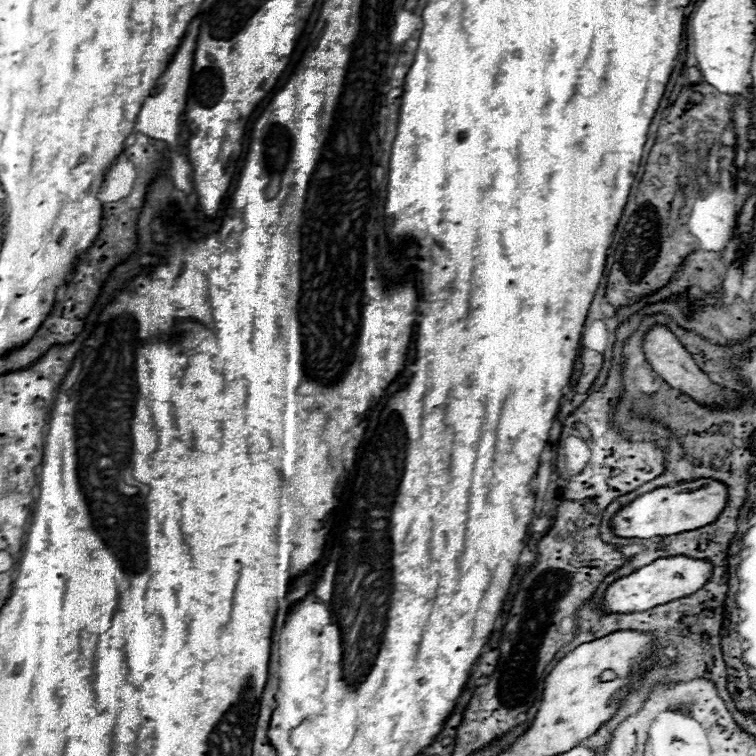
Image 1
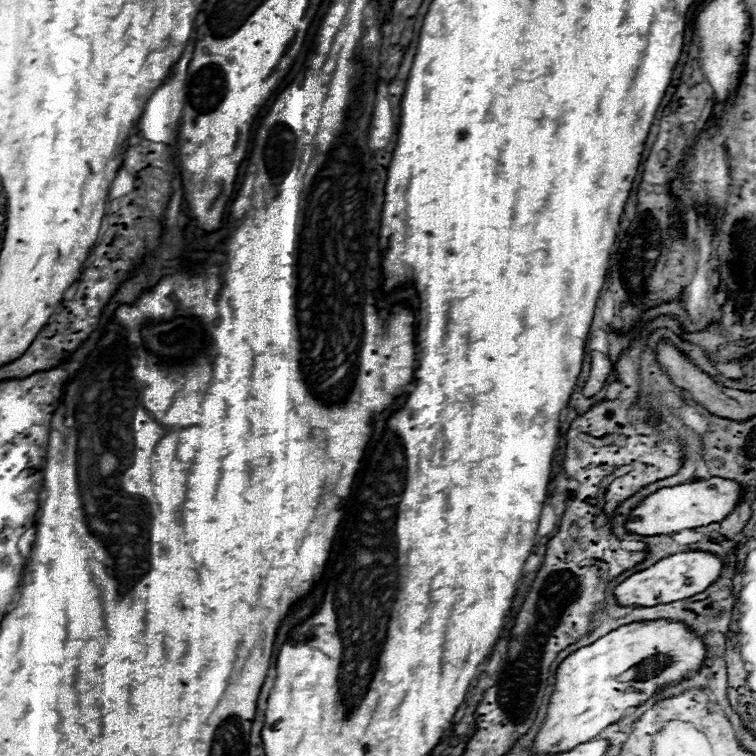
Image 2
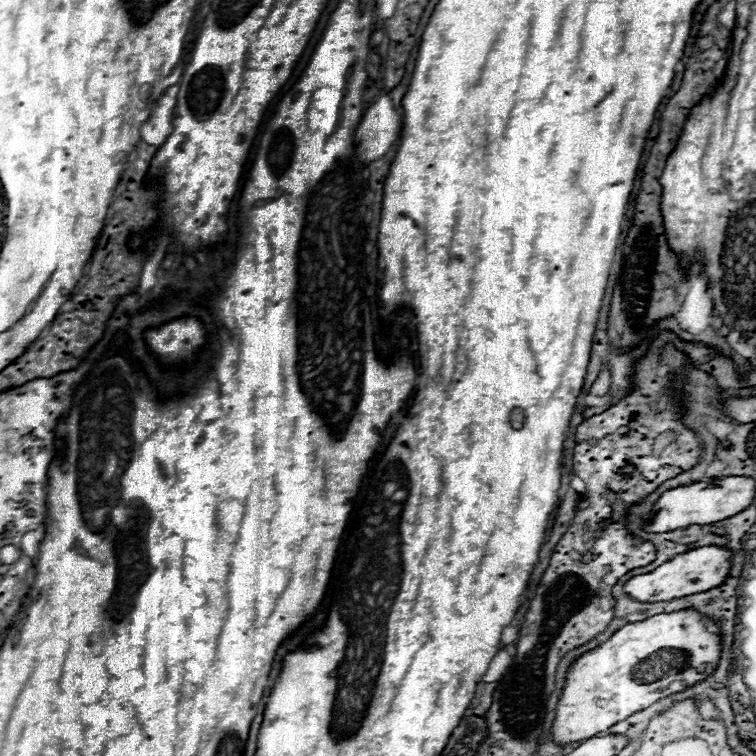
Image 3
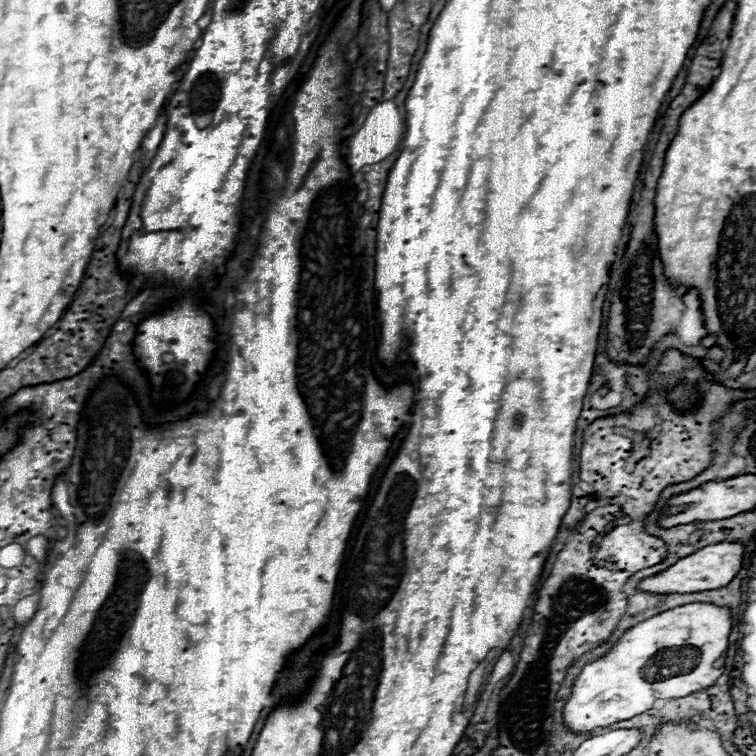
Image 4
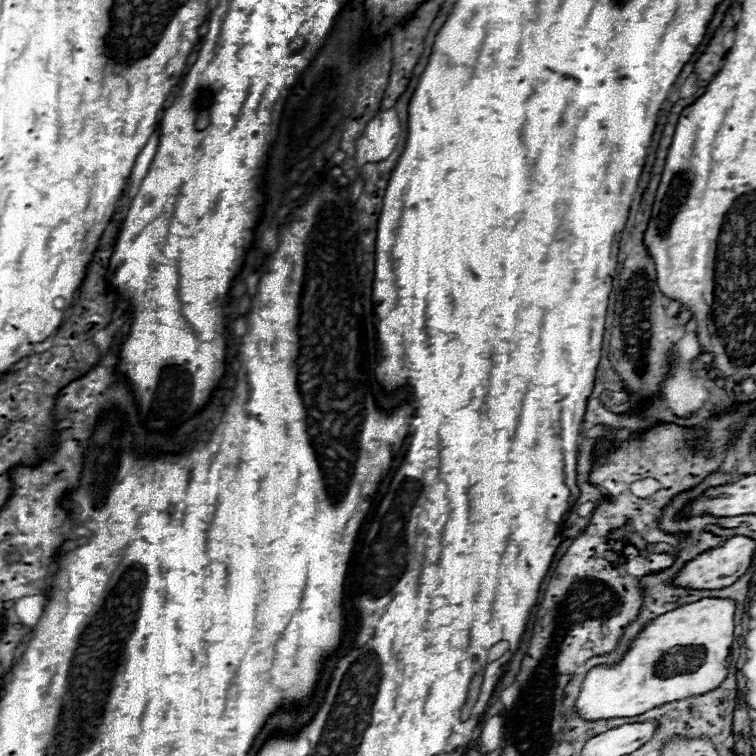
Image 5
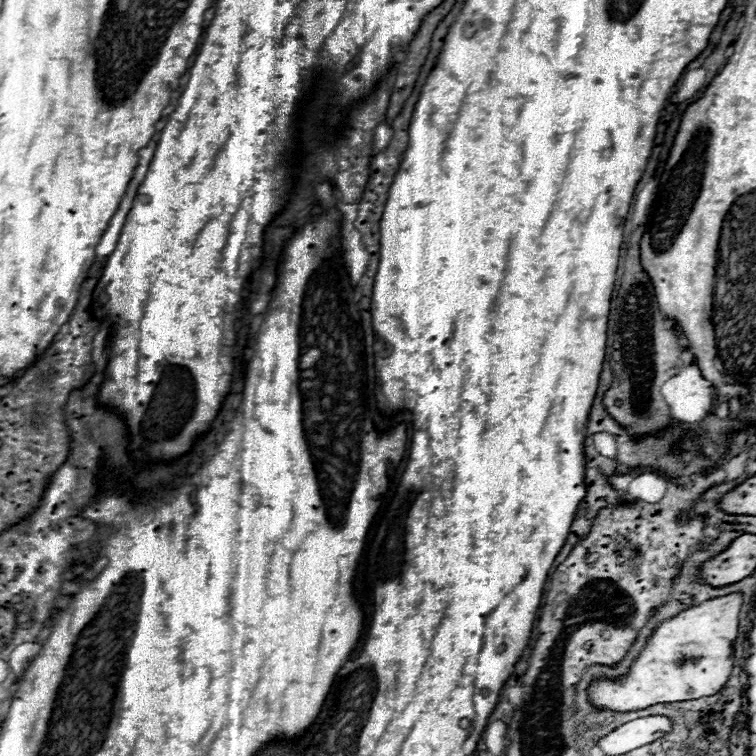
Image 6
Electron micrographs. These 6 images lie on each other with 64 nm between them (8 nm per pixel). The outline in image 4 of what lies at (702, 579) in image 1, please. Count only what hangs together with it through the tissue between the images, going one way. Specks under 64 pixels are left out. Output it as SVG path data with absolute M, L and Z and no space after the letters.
M720 542L720 544L710 544L682 560L678 560L672 568L664 570L658 576L646 578L640 588L648 592L660 592L660 594L670 594L670 592L702 592L704 588L722 588L724 584L730 584L734 576L740 572L744 564L744 544L740 542Z

